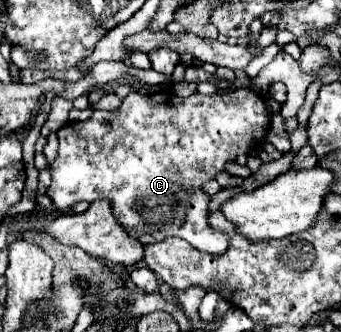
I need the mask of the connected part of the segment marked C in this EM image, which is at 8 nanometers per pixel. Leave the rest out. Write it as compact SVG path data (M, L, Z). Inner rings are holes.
M248 87L246 89L232 89L232 91L216 91L212 95L200 95L200 93L192 93L190 97L186 99L180 99L178 95L170 95L168 101L164 97L164 93L154 93L154 95L140 95L136 91L128 93L128 97L124 97L122 101L122 109L118 115L110 113L110 111L94 111L92 117L88 121L74 121L74 123L66 123L62 129L58 129L58 141L60 141L60 147L58 147L58 157L56 161L52 163L50 167L50 173L52 173L52 185L50 185L50 191L48 195L52 197L54 201L54 207L58 211L66 211L70 209L70 205L78 203L78 201L96 201L96 199L110 199L114 201L114 215L116 219L124 225L124 229L128 233L132 233L132 237L136 237L138 241L142 243L158 243L158 241L164 241L172 235L180 237L180 239L186 239L188 243L192 243L196 249L200 251L206 251L206 253L212 253L212 255L220 255L228 249L228 235L222 233L222 231L214 231L212 227L208 227L208 203L210 203L210 197L206 193L202 193L200 185L202 181L206 181L206 177L214 177L216 173L220 173L224 169L224 163L228 161L236 161L236 155L238 153L244 153L248 151L248 145L254 145L254 143L260 143L264 141L266 133L268 133L268 125L270 125L270 115L266 111L266 103L262 97L254 95Z

